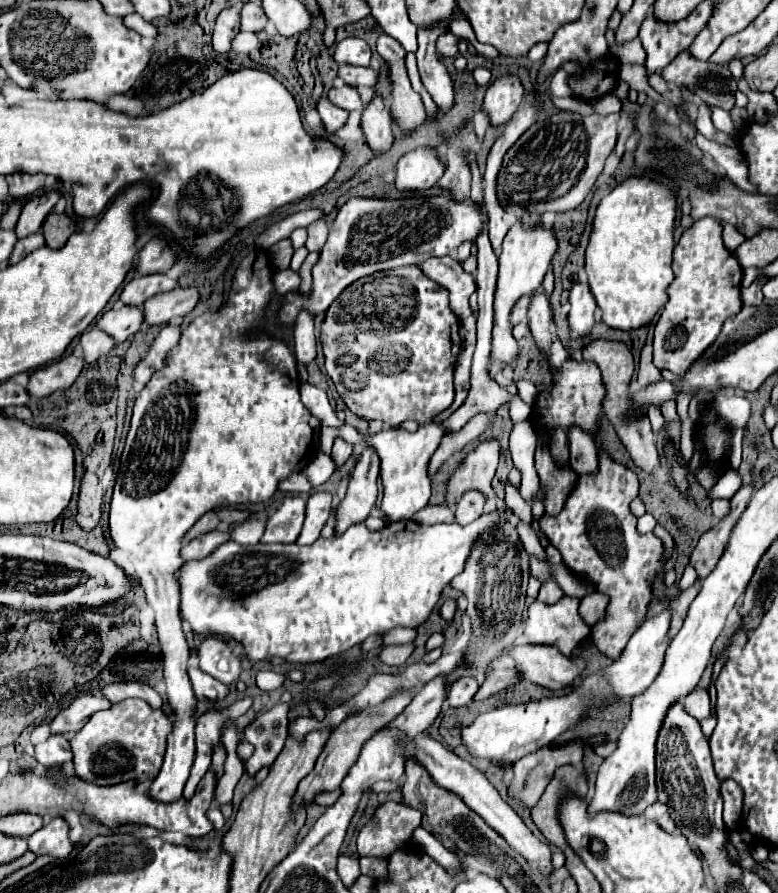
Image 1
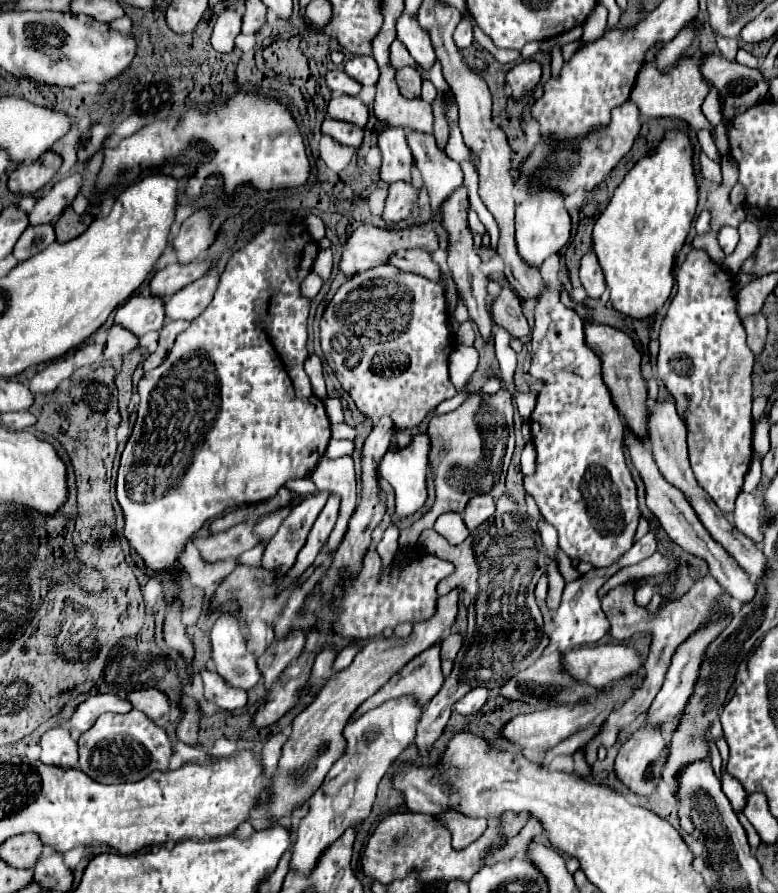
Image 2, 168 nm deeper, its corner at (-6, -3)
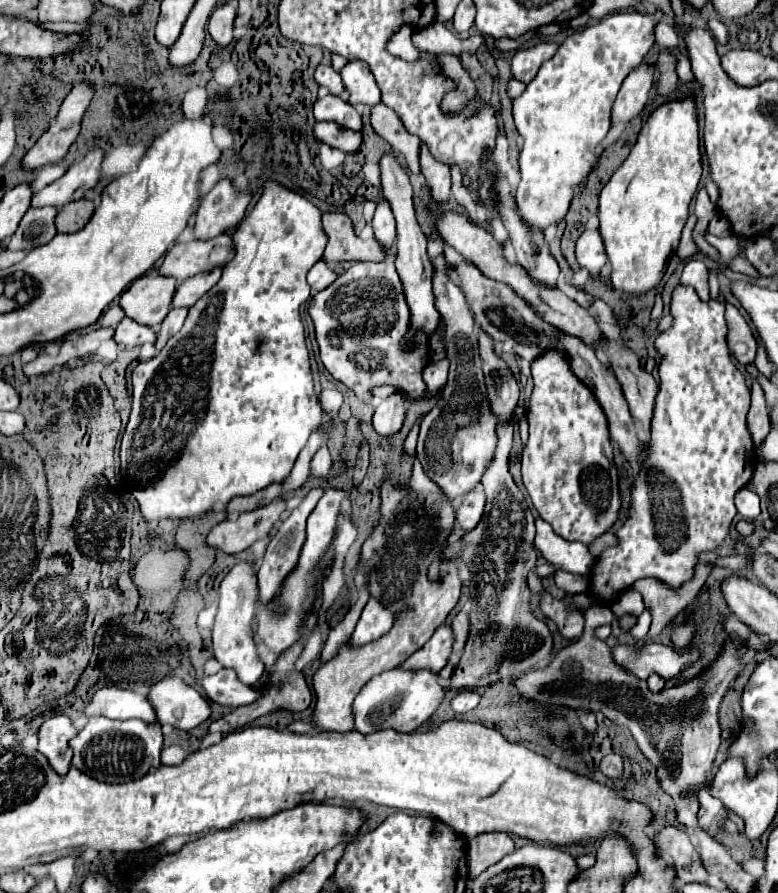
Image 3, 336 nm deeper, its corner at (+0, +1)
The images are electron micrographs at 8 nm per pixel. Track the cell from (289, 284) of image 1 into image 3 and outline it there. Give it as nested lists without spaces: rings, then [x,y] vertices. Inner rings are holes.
[[[318,261],[318,263],[308,271],[308,285],[312,287],[314,293],[326,289],[334,279],[336,279],[336,273],[334,273],[324,261]]]

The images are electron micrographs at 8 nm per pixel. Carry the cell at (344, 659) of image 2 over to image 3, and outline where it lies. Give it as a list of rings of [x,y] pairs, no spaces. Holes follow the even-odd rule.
[[[370,597],[356,623],[356,629],[350,637],[350,645],[360,647],[360,645],[366,645],[366,643],[382,637],[384,633],[388,633],[392,623],[394,623],[394,613],[388,607],[384,607],[384,603],[380,599]]]

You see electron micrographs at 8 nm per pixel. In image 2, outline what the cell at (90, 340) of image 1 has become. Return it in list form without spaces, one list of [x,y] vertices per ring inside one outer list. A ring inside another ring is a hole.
[[[112,325],[110,333],[108,333],[104,355],[106,357],[122,357],[136,347],[138,347],[138,337],[132,331],[128,331],[120,325]]]

